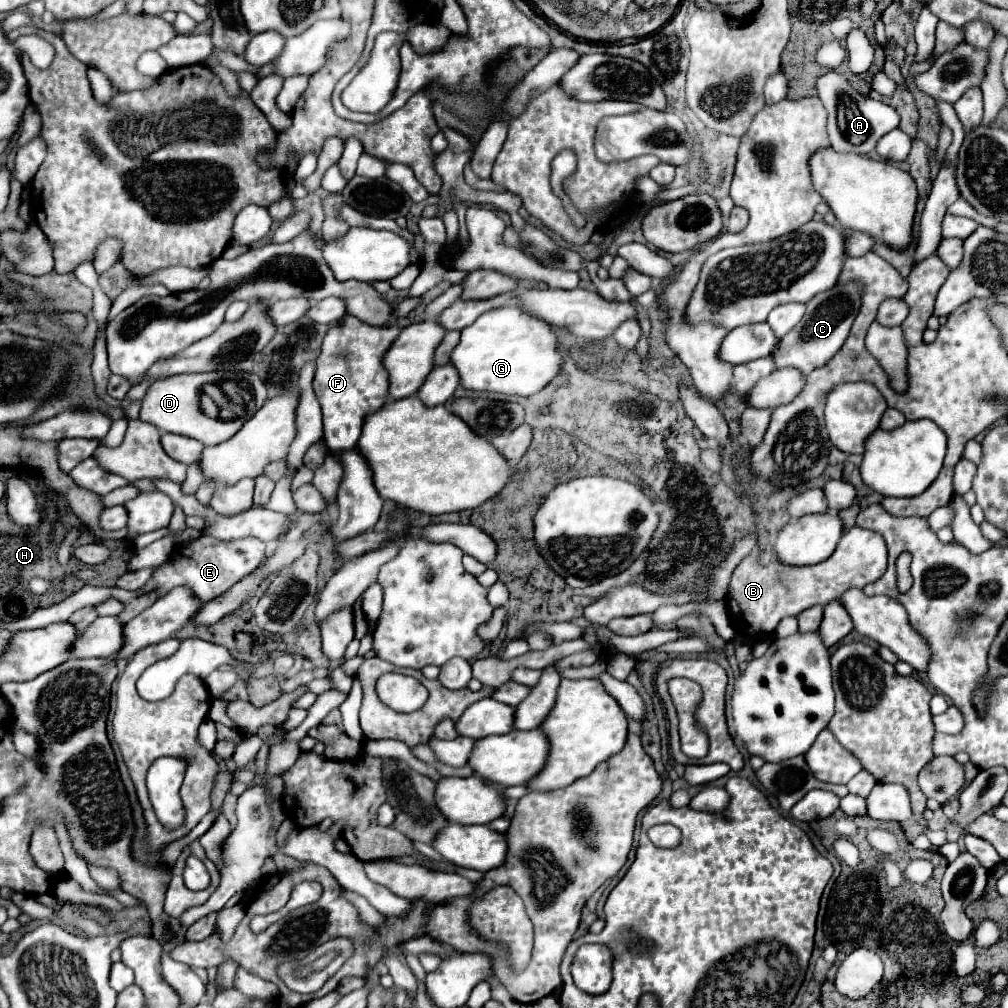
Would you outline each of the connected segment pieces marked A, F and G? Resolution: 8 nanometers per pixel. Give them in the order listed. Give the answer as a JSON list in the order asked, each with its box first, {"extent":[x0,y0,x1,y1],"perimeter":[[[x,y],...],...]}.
[{"extent":[817,72,899,156],"perimeter":[[[827,72],[825,76],[821,76],[817,80],[817,92],[829,114],[827,132],[829,132],[829,140],[835,152],[853,152],[853,154],[865,156],[875,150],[881,136],[885,136],[887,132],[899,126],[899,116],[891,106],[883,104],[881,100],[861,96],[849,86],[845,76],[837,72]]]},{"extent":[313,316,397,444],"perimeter":[[[347,316],[339,326],[329,328],[313,378],[313,388],[323,410],[323,432],[327,432],[327,438],[349,438],[351,444],[357,444],[363,418],[387,402],[389,382],[381,358],[395,338],[397,330],[375,328],[353,316]]]},{"extent":[449,306,561,396],"perimeter":[[[501,306],[481,314],[471,326],[461,330],[461,340],[449,358],[465,390],[517,396],[531,396],[547,386],[559,372],[561,362],[557,336],[551,326],[543,320],[525,316],[517,306]]]}]

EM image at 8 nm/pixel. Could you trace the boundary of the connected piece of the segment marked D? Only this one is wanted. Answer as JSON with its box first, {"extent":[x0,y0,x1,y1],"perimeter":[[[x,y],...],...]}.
{"extent":[139,372,265,446],"perimeter":[[[203,372],[203,374],[177,374],[177,376],[169,376],[169,378],[163,378],[163,380],[155,380],[145,396],[141,398],[141,410],[139,410],[139,420],[159,428],[161,434],[165,432],[171,432],[171,434],[179,434],[179,436],[191,436],[195,440],[199,440],[201,444],[205,446],[215,446],[219,442],[225,442],[229,440],[239,428],[241,424],[255,412],[263,406],[265,402],[265,392],[263,392],[263,386],[261,390],[255,390],[257,398],[255,398],[255,406],[251,406],[251,412],[247,412],[245,416],[241,418],[235,418],[235,420],[213,420],[209,416],[203,414],[201,406],[199,406],[199,390],[203,384],[207,382],[221,382],[225,380],[225,374],[223,372]]]}

